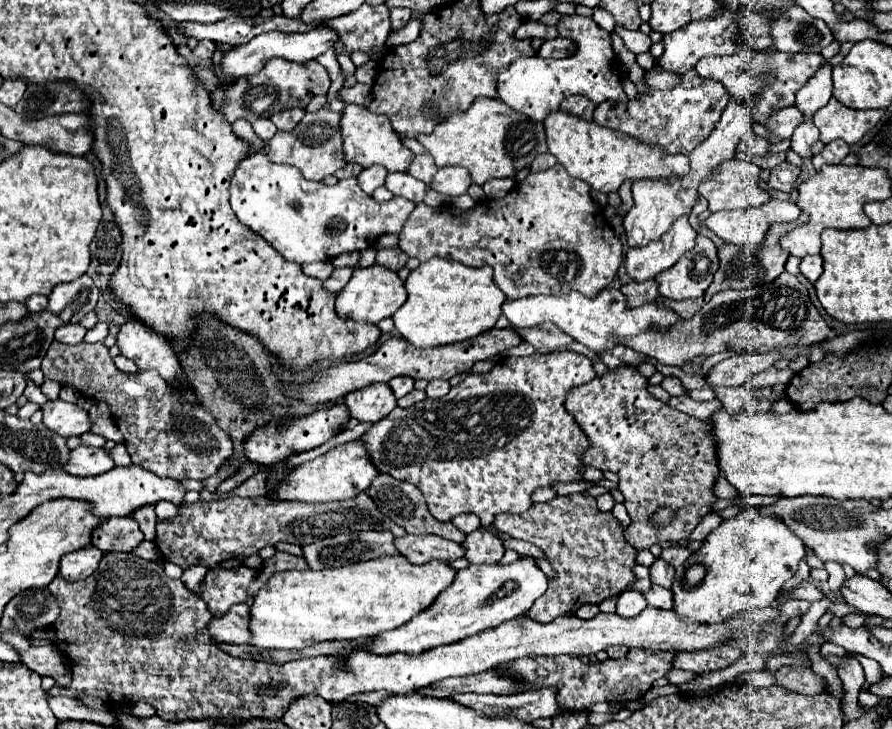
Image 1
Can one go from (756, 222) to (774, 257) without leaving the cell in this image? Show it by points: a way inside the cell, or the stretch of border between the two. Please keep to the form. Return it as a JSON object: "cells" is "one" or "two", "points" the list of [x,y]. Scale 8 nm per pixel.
{"cells":"two","points":[[724,242],[738,244],[738,246],[755,250],[763,242],[765,233],[772,224],[796,221]]}

